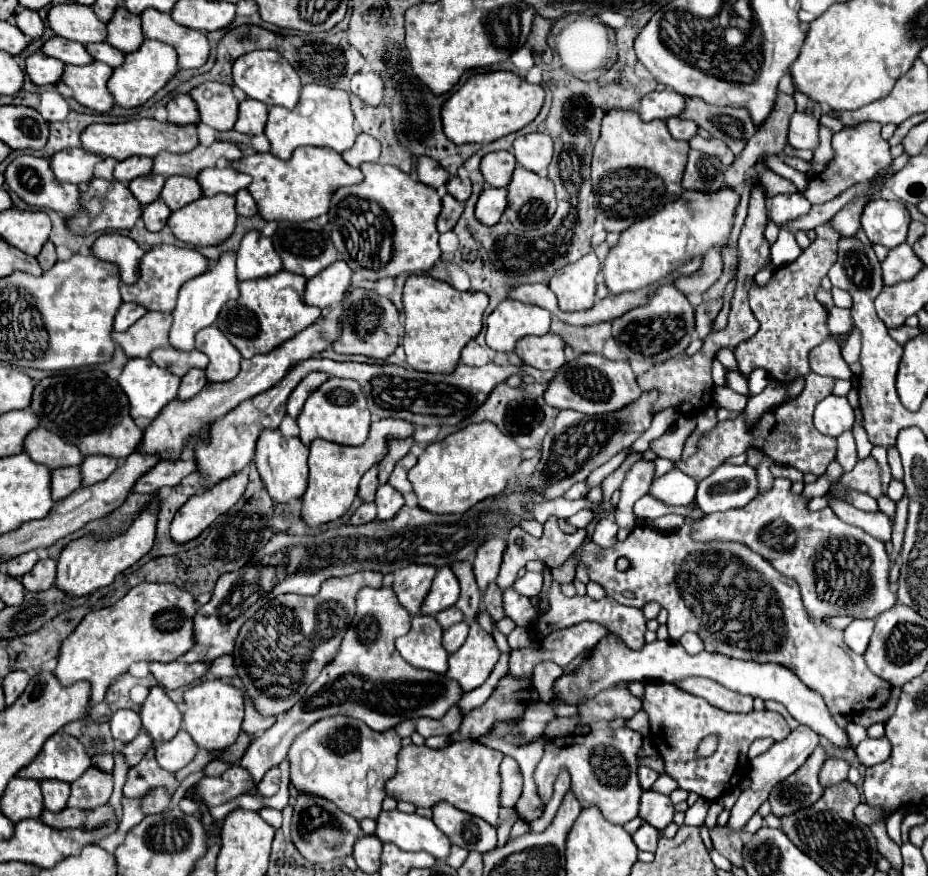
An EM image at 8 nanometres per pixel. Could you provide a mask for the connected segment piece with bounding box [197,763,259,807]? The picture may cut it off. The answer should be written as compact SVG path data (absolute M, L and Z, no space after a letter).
M237 763L231 765L219 777L203 777L199 781L197 791L209 807L227 803L227 801L231 801L239 795L245 795L245 793L247 795L259 795L251 773L245 767L237 765Z

